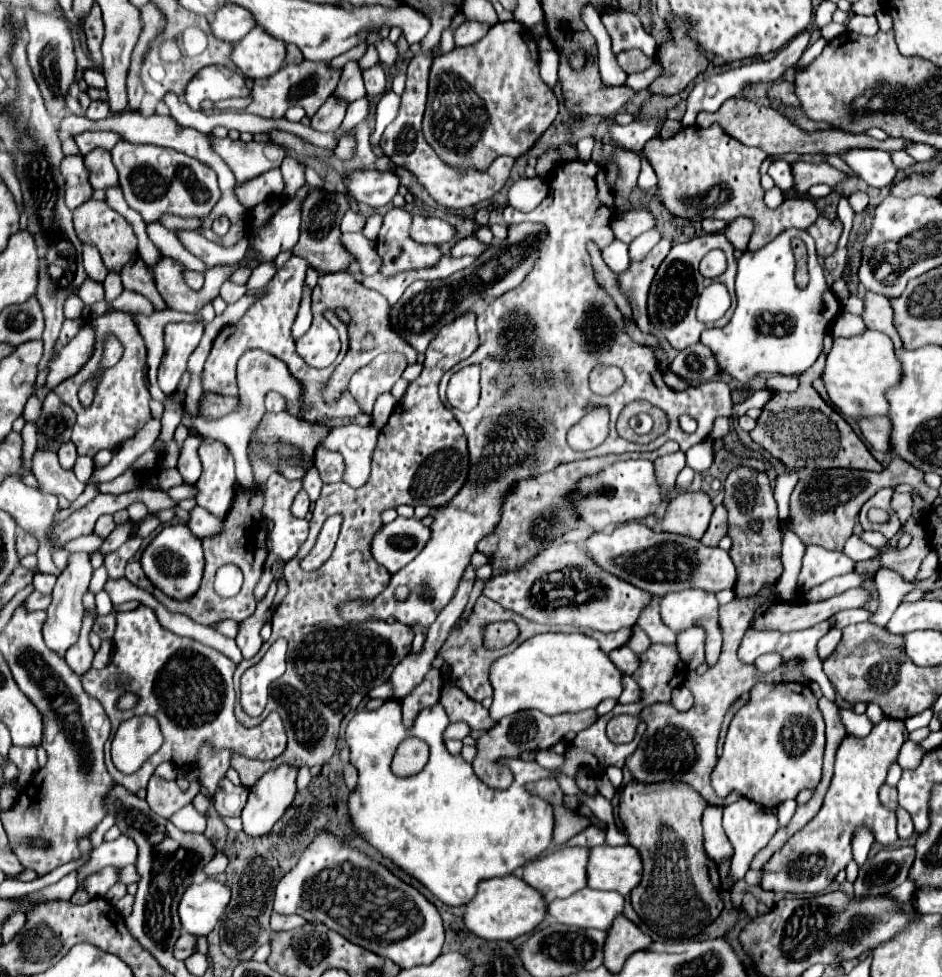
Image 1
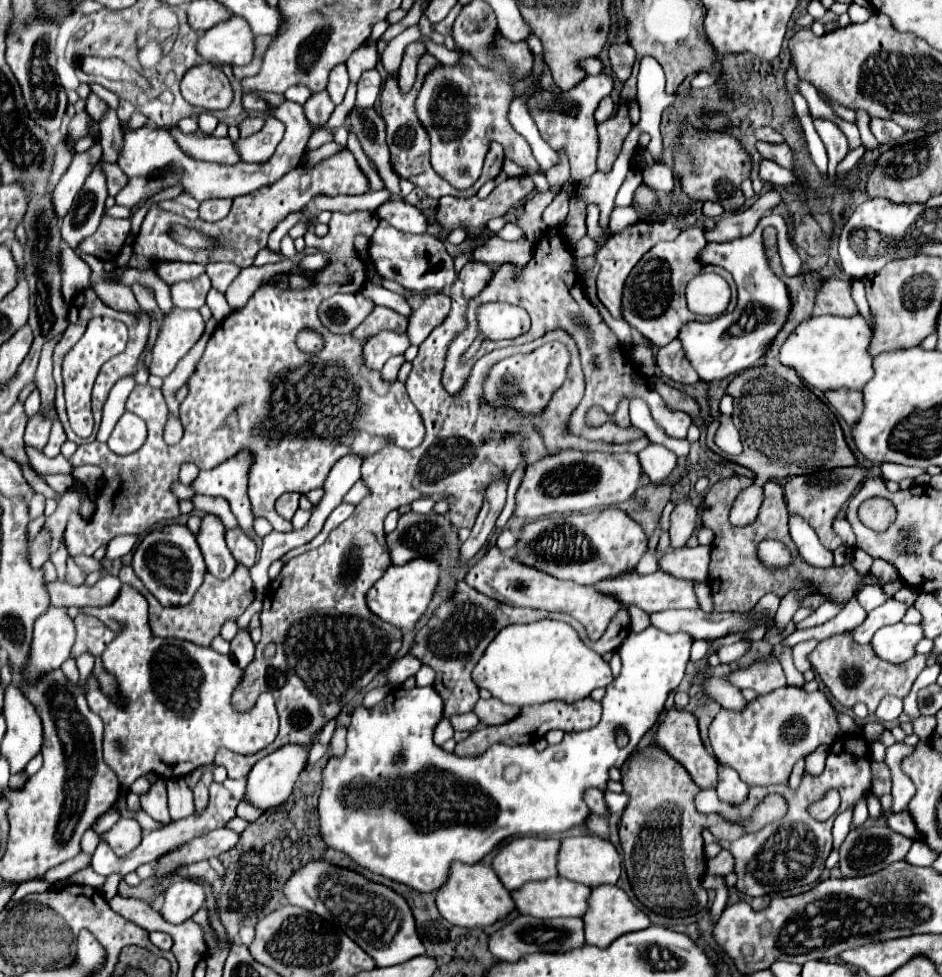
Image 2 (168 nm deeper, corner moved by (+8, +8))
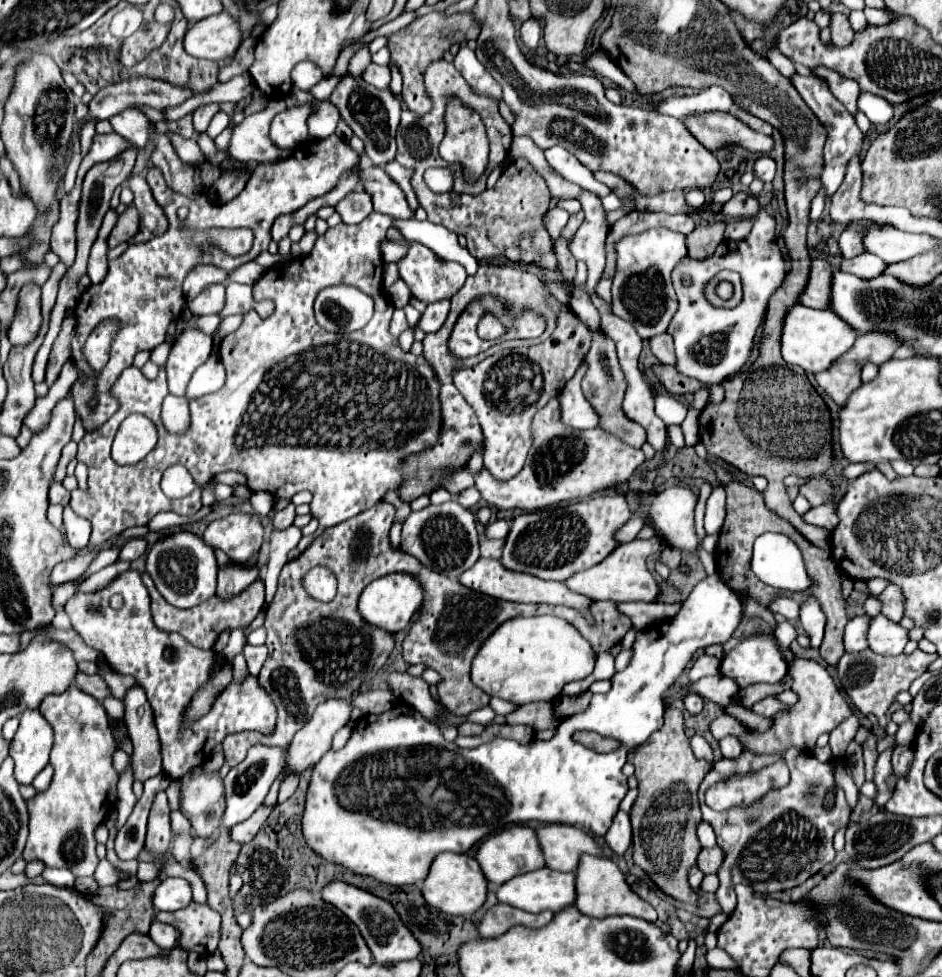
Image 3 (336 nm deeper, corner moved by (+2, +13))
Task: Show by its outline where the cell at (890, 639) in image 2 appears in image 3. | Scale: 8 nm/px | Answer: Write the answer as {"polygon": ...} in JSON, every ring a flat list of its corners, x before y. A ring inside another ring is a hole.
{"polygon":[[878,614,870,620,868,628,868,648,880,656,898,656,902,654,908,642,908,630,900,624,888,620,886,616]]}

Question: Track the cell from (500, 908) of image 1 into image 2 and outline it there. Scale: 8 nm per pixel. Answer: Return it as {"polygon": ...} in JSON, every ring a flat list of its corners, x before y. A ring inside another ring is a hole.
{"polygon":[[452,865,452,873,444,885,436,893,436,905,438,911,444,919,450,923,464,927,464,929,474,929,474,927,490,927,500,919,506,919,514,909,514,899,512,893,500,883,498,875,494,869,486,865]]}

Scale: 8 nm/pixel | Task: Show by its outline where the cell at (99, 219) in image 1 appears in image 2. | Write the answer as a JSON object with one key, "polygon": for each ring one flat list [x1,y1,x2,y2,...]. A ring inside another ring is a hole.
{"polygon":[[104,215,98,231,92,237,80,241,78,251,90,253,102,261,114,261,120,249,124,247,128,233,130,233,130,219,114,219,110,215]]}

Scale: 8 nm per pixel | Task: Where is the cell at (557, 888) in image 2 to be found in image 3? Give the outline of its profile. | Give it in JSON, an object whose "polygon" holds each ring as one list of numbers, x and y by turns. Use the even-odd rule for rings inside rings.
{"polygon":[[538,868,504,882,498,888,496,898,498,902,522,908,526,912,558,912,558,908,574,902,574,874]]}

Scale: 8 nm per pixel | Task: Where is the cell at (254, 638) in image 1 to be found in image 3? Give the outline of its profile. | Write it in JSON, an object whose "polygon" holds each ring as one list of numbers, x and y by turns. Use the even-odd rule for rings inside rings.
{"polygon":[[246,644,244,646,244,656,246,656,246,662,248,662,248,670,252,676,258,676,264,660,266,660,266,648,264,646,252,646,252,644]]}

